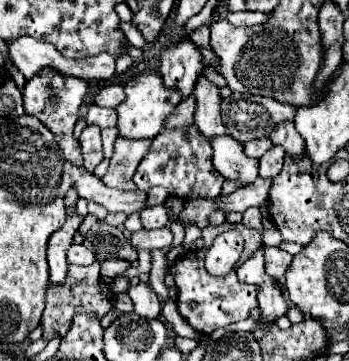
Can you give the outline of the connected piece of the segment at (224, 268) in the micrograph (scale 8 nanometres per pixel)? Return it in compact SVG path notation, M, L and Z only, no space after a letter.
M238 231L220 233L216 237L216 241L214 241L214 245L206 253L206 269L208 269L208 273L216 275L216 277L226 275L236 265L236 261L240 259L242 245L244 245L244 241L242 241Z

